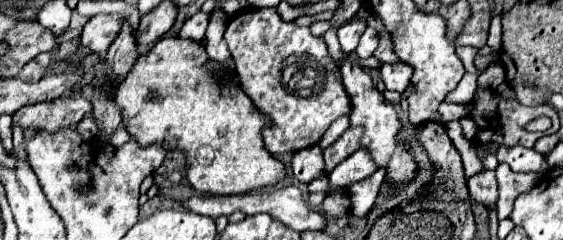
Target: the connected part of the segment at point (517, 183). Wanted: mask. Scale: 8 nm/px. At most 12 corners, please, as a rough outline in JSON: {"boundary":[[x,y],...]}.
{"boundary":[[508,165],[496,167],[498,219],[510,217],[518,191],[536,183],[536,173],[514,173]]}

